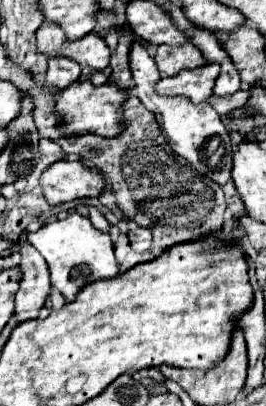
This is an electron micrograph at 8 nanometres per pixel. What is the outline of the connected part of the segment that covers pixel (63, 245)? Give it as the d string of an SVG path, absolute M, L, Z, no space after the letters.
M78 212L68 214L64 220L56 220L44 224L36 232L28 232L30 244L42 254L50 270L50 284L52 288L60 290L60 294L72 302L76 294L94 280L114 278L118 274L118 264L114 258L114 246L108 234L96 230L88 218L80 216Z

